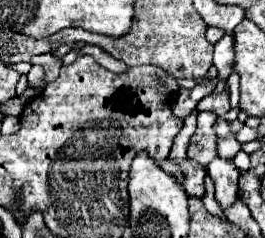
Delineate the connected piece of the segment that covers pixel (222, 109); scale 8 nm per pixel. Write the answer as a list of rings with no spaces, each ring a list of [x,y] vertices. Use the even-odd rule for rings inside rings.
[[[228,90],[208,94],[206,98],[202,98],[198,102],[198,110],[210,110],[210,112],[214,112],[218,116],[224,116],[230,110],[230,94],[228,94]]]

